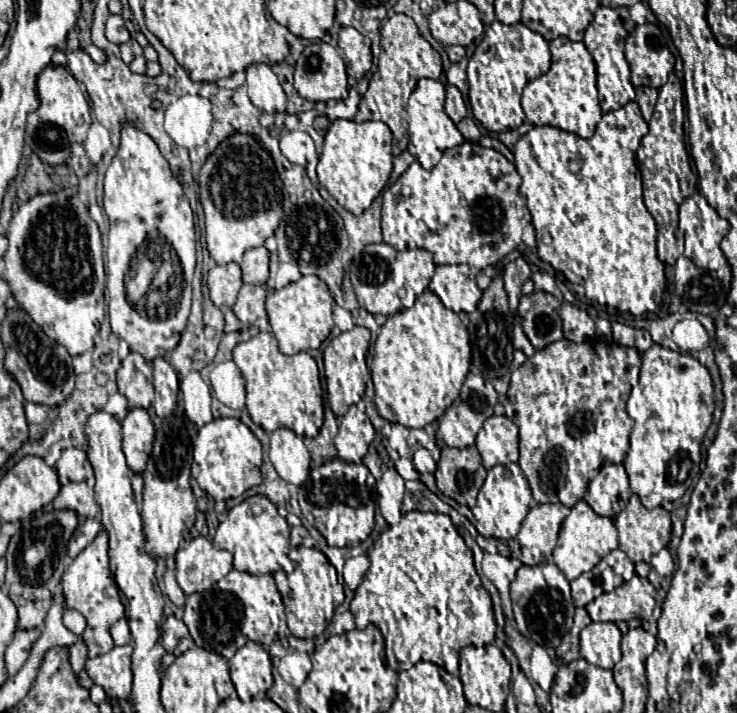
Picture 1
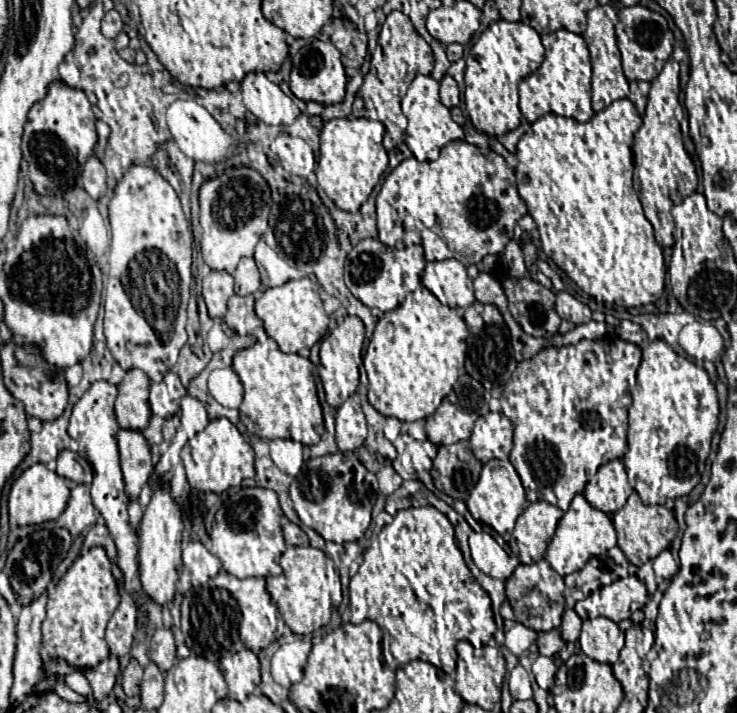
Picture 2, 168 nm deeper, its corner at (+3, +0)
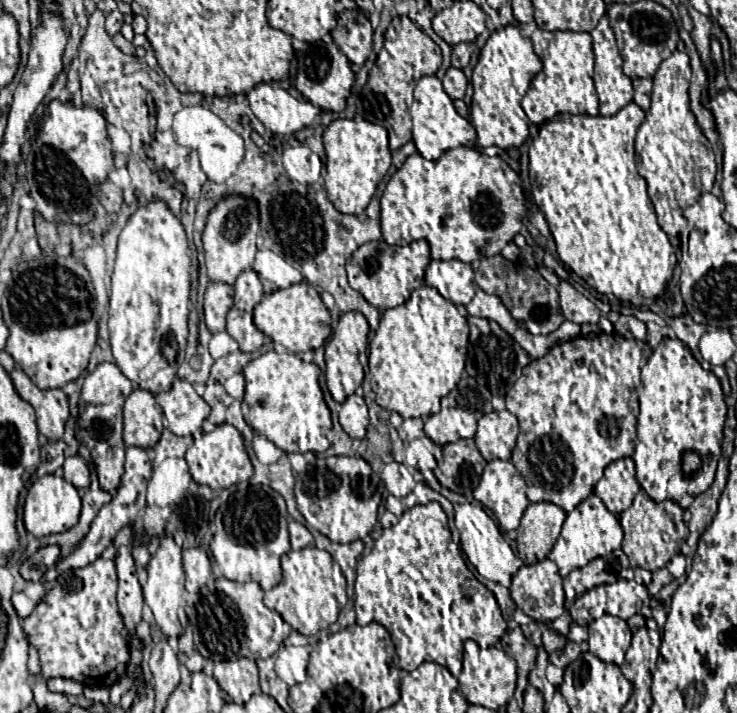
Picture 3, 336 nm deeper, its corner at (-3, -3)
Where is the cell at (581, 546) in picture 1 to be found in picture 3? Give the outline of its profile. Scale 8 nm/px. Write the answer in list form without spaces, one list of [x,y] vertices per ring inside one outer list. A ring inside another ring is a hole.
[[[592,493],[572,513],[568,513],[568,517],[566,517],[566,521],[562,525],[562,533],[556,539],[556,543],[554,543],[548,557],[558,565],[560,575],[566,577],[572,569],[584,567],[588,561],[612,553],[614,549],[620,547],[620,543],[622,543],[622,527],[620,527],[618,517],[612,515],[604,507],[604,503],[602,503],[602,499],[598,495]]]

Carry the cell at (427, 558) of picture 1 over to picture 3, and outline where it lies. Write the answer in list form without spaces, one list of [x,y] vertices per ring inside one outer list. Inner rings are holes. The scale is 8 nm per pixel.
[[[436,501],[406,509],[400,521],[394,527],[384,529],[374,541],[372,551],[358,561],[354,609],[360,625],[376,621],[388,629],[395,646],[393,665],[406,671],[414,671],[424,661],[434,661],[458,677],[464,641],[474,639],[480,647],[492,647],[506,631],[506,621],[494,593],[486,589],[464,563],[458,545],[452,541],[448,517]]]

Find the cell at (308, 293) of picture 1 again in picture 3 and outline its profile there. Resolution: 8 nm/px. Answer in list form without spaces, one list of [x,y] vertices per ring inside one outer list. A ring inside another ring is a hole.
[[[296,283],[288,289],[278,289],[270,295],[264,295],[262,301],[254,307],[254,325],[270,337],[274,343],[282,345],[290,353],[302,353],[318,349],[330,337],[330,313],[322,303],[316,287],[308,283]]]

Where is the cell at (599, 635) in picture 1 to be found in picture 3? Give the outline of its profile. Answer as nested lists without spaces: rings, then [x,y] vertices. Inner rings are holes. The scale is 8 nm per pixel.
[[[602,615],[594,623],[588,625],[590,637],[590,653],[600,657],[602,661],[622,665],[624,653],[630,647],[630,627],[624,619],[614,615]]]

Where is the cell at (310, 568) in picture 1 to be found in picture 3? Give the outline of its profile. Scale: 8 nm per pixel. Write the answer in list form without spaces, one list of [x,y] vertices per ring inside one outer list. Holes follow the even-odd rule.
[[[304,547],[300,551],[288,551],[282,561],[282,581],[266,591],[264,605],[280,613],[280,617],[302,635],[316,635],[337,621],[340,611],[348,602],[346,579],[340,566],[328,551],[316,547]]]

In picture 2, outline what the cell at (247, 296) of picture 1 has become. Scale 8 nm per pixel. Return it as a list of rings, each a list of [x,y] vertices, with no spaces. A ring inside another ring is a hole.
[[[234,294],[228,300],[228,314],[224,316],[226,324],[236,332],[236,334],[252,334],[254,328],[262,326],[262,320],[254,312],[254,296],[238,296]]]

